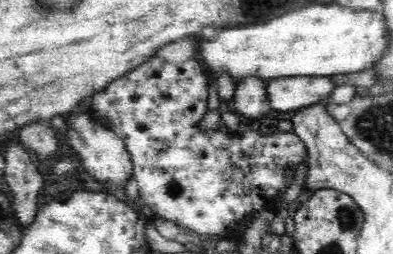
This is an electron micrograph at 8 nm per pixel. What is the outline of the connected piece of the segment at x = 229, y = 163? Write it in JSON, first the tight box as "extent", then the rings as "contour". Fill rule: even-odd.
{"extent":[84,40,309,237],"contour":[[[197,40],[172,42],[162,47],[156,55],[172,63],[170,77],[140,77],[139,66],[84,101],[88,103],[90,112],[106,119],[107,128],[124,140],[133,163],[133,176],[138,183],[141,202],[152,209],[154,217],[170,220],[200,235],[222,233],[222,237],[230,237],[234,233],[244,233],[246,225],[260,209],[268,207],[278,191],[282,193],[290,187],[286,169],[298,167],[300,161],[309,155],[306,144],[293,131],[262,137],[258,131],[250,131],[244,123],[240,125],[240,137],[226,135],[230,133],[226,127],[220,131],[200,131],[196,125],[206,113],[206,89],[209,85],[206,85],[208,77],[204,65],[194,61],[197,53]]]}

